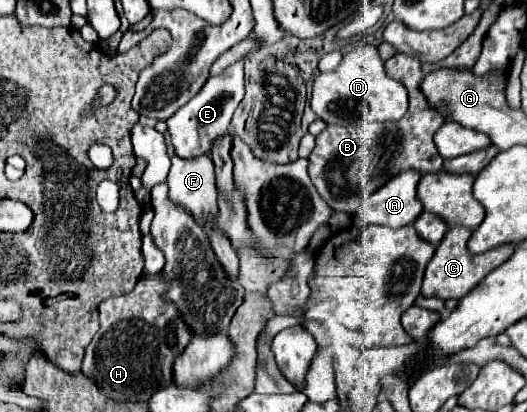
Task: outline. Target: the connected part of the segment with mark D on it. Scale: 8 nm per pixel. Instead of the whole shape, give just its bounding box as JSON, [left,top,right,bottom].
[312,44,408,126]

